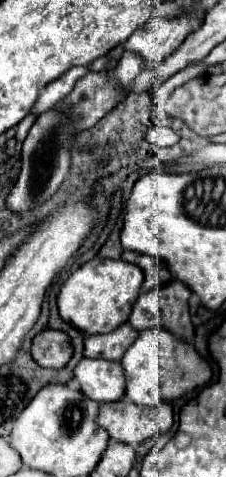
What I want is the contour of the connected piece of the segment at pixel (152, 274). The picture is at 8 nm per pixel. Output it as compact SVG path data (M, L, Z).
M124 251L124 253L122 253L122 259L128 261L128 263L138 265L138 267L146 273L142 291L158 289L158 287L162 287L162 285L166 285L166 283L172 281L170 271L168 271L166 265L162 265L162 261L158 261L156 257L142 255L142 253L134 253L134 251Z

